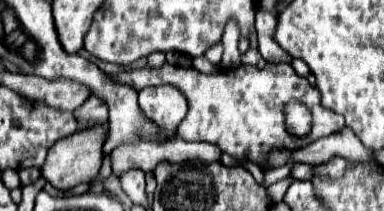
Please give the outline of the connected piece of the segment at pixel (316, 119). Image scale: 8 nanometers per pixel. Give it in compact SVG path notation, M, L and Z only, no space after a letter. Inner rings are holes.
M290 62L266 64L262 70L256 66L238 66L232 70L222 70L218 74L202 74L196 68L178 68L174 64L164 64L162 68L140 68L132 72L122 72L114 76L124 84L132 84L136 90L158 84L176 86L188 100L188 114L178 126L178 136L190 142L214 142L222 152L232 154L242 160L254 160L258 166L264 166L268 148L286 146L300 148L318 138L324 138L332 132L338 132L344 126L344 116L330 112L320 104L320 92L316 86L294 72ZM290 100L302 102L312 114L312 128L308 136L292 136L286 128L286 104Z

